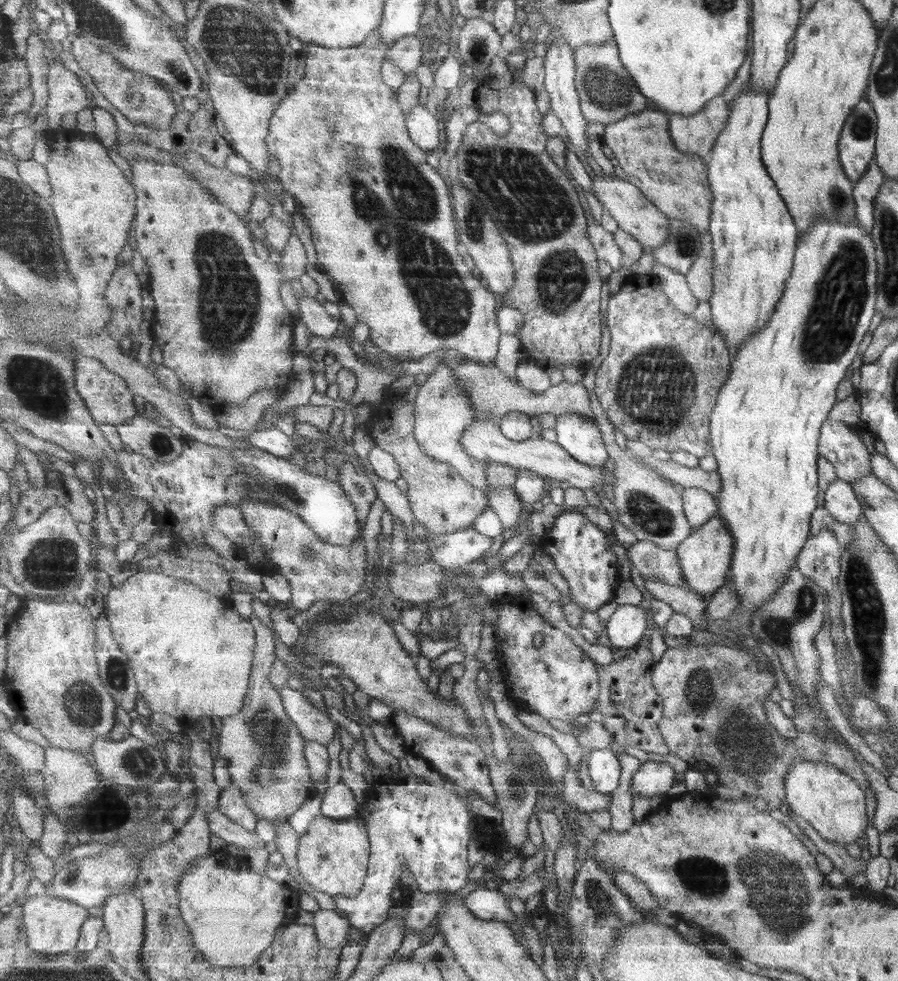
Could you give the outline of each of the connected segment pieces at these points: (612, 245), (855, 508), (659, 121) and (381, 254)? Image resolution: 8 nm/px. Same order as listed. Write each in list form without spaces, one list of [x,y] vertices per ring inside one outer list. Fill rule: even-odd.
[[[589,219],[588,232],[591,242],[598,252],[598,259],[605,260],[613,268],[613,271],[621,270],[623,268],[621,258],[623,258],[624,252],[617,244],[614,234],[605,230],[599,221],[594,219]]]
[[[837,478],[827,485],[822,507],[843,524],[853,525],[861,517],[861,507],[850,483]]]
[[[645,110],[627,115],[604,127],[603,144],[614,152],[626,180],[642,189],[643,194],[671,219],[691,223],[699,232],[710,232],[713,193],[707,161],[698,154],[681,152],[670,135],[670,114],[666,111]]]
[[[374,37],[370,41],[363,44],[355,45],[349,48],[327,48],[319,44],[311,44],[310,42],[305,44],[304,53],[306,56],[305,62],[305,75],[304,77],[290,89],[290,93],[282,100],[282,103],[277,107],[275,114],[270,122],[270,135],[267,138],[268,148],[270,154],[274,155],[280,165],[280,172],[278,173],[279,181],[282,183],[284,189],[286,189],[296,200],[297,209],[308,220],[308,224],[311,228],[312,242],[315,246],[318,255],[318,268],[323,274],[331,280],[334,284],[336,291],[340,294],[341,299],[347,303],[356,313],[359,323],[365,323],[370,329],[370,340],[375,342],[375,345],[382,348],[385,352],[390,353],[391,356],[401,361],[420,361],[424,356],[430,355],[432,352],[443,350],[444,348],[457,350],[467,359],[472,362],[479,363],[486,367],[495,367],[495,361],[497,358],[497,350],[499,350],[499,338],[501,338],[502,330],[498,326],[498,313],[497,313],[497,300],[495,300],[495,294],[489,291],[483,280],[477,280],[473,276],[473,272],[467,268],[467,264],[463,261],[463,256],[459,254],[457,246],[459,246],[459,236],[457,236],[457,227],[455,226],[456,218],[453,218],[453,200],[451,200],[451,184],[447,184],[447,180],[441,178],[439,174],[439,168],[433,168],[429,162],[427,162],[427,152],[425,152],[418,144],[414,143],[414,140],[410,137],[410,132],[406,123],[406,114],[401,110],[398,93],[391,85],[388,85],[382,77],[382,65],[386,61],[390,45],[382,41],[380,37]]]

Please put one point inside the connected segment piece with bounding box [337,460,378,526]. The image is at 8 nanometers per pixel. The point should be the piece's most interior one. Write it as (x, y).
(354, 479)

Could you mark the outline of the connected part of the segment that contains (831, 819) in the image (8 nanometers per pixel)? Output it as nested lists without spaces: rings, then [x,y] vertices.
[[[806,759],[791,760],[783,777],[783,790],[789,810],[807,821],[821,838],[844,847],[865,835],[867,819],[864,792],[851,777],[841,773],[833,765],[821,763],[819,760],[815,763]]]

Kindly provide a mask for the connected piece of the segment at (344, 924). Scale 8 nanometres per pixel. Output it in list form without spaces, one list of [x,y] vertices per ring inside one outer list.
[[[318,909],[313,913],[318,939],[327,948],[345,947],[349,940],[351,923],[332,910]]]

